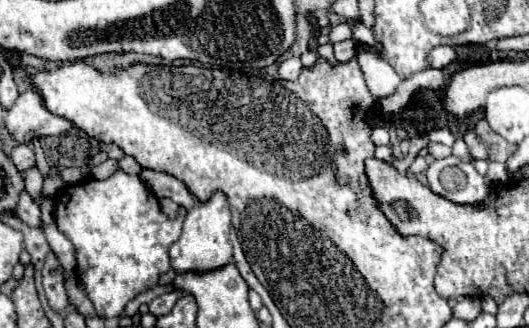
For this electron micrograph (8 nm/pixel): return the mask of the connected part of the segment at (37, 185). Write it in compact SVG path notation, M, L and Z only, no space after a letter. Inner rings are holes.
M33 166L33 168L25 170L23 178L25 178L25 190L31 194L31 198L37 198L41 194L41 184L43 184L43 176L41 176L39 168Z

